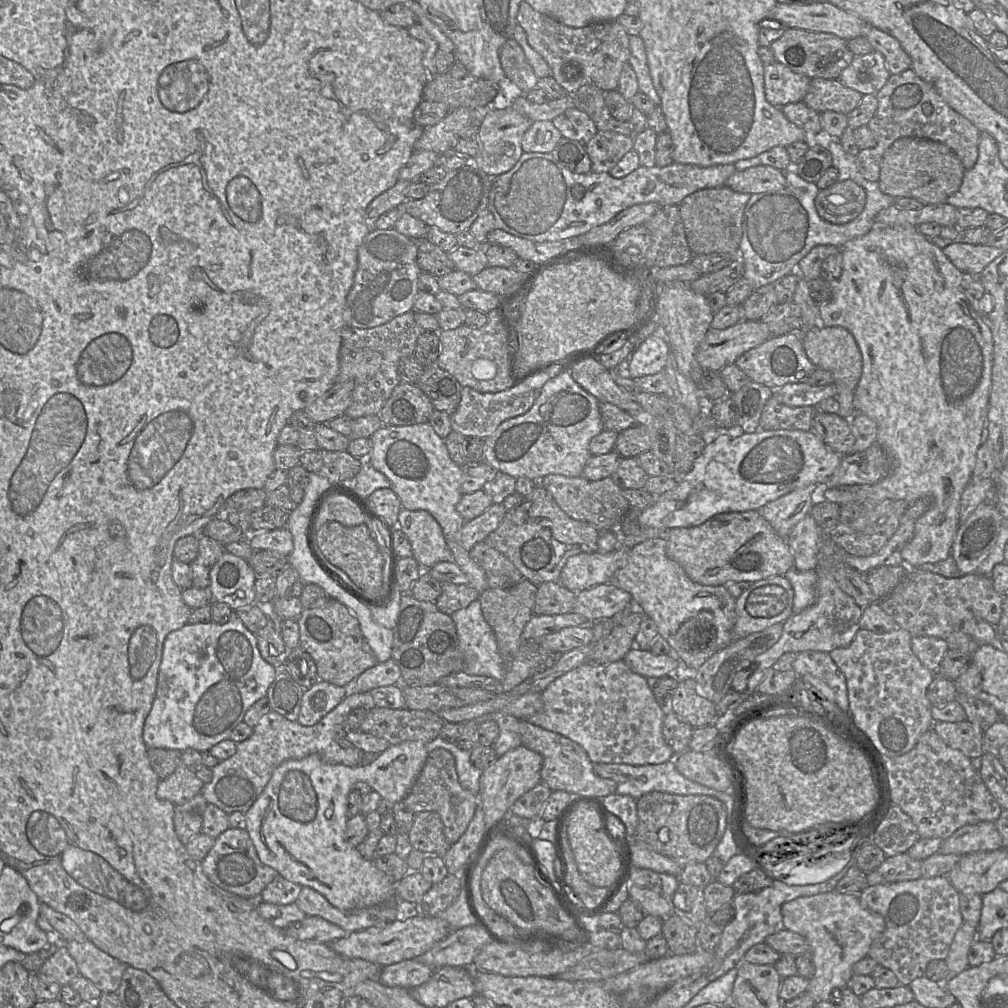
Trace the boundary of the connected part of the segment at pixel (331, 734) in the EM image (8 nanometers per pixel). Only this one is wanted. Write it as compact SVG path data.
M370 692L345 696L333 710L313 726L303 726L298 721L290 721L275 711L269 711L253 727L252 735L236 744L237 750L234 755L211 768L213 777L202 790L207 804L217 806L228 815L235 811L245 813L266 787L273 771L287 760L317 754L327 763L358 766L365 752L357 747L343 748L335 740L335 727L345 724L350 711L358 707L367 709L375 707Z

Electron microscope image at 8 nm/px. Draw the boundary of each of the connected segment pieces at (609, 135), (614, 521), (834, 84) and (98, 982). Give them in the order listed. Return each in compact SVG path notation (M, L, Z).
M598 131L585 146L591 160L591 171L608 172L633 149L632 136L612 131Z
M549 474L541 480L541 484L568 516L593 525L599 532L616 530L630 508L628 501L622 494L623 488L617 485L611 476L590 481L582 476L567 477Z
M813 78L802 101L819 113L835 111L847 115L858 106L862 97L839 79Z
M89 940L63 944L75 960L81 976L90 980L102 993L117 992L129 965L103 952Z

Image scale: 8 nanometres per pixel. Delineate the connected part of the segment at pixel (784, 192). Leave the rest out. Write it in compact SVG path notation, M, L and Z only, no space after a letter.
M833 139L827 149L832 155L832 166L838 171L837 181L852 180L864 189L866 199L863 211L848 223L829 223L820 218L815 207L819 192L816 183L805 181L792 168L782 171L786 179L785 186L778 190L751 194L743 213L738 257L743 262L743 277L753 290L796 272L800 260L815 246L842 247L848 241L865 235L872 229L875 216L894 203L893 197L880 190L878 181L868 181L861 175L856 156L845 152L839 139Z

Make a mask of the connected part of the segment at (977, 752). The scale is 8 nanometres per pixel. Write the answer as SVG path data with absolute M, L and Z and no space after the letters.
M967 719L961 722L935 721L933 730L946 745L959 750L971 760L981 758L984 732L978 725Z

